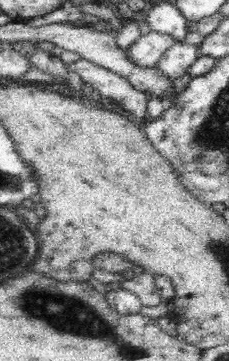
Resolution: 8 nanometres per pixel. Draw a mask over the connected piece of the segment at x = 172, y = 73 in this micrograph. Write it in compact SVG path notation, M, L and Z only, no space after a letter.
M174 44L158 62L158 70L172 82L190 72L192 64L200 58L200 48L190 44Z

